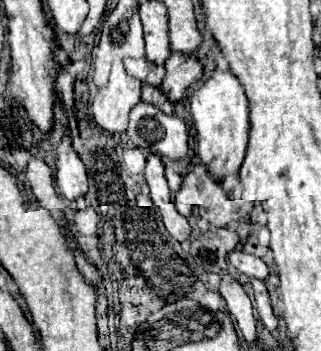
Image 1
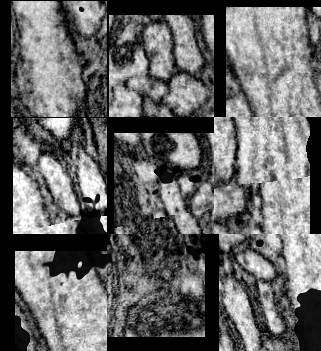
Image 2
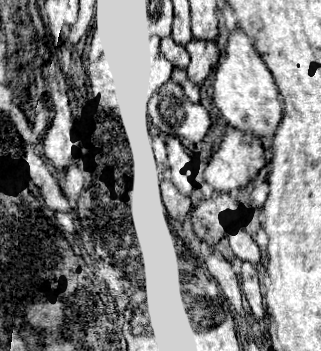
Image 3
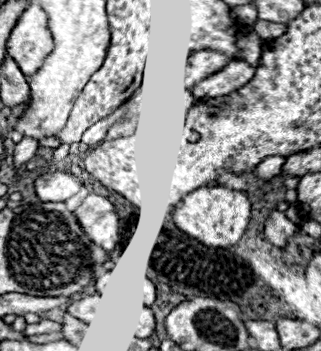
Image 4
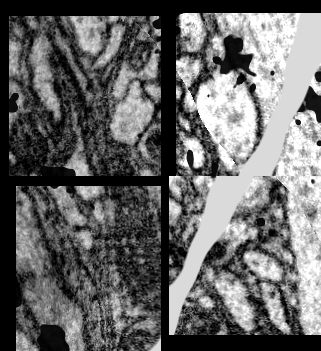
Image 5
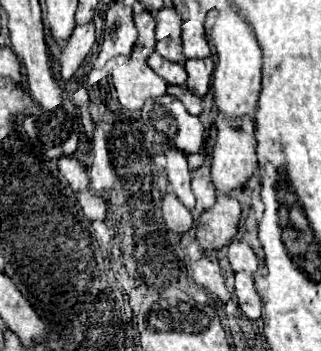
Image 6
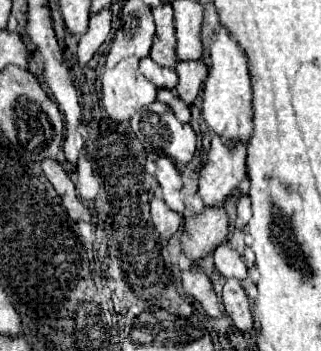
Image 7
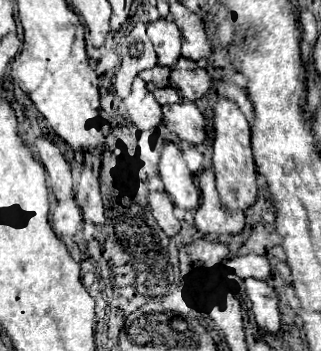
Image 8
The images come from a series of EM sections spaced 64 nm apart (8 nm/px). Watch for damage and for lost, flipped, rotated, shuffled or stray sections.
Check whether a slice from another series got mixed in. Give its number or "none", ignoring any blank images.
4

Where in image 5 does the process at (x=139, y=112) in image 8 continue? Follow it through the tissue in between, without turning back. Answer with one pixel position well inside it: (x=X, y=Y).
(x=130, y=118)

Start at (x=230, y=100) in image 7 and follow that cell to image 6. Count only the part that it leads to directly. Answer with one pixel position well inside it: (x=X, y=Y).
(x=236, y=79)

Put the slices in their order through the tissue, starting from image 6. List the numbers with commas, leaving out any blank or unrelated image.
6, 7, 3, 5, 1, 2, 8

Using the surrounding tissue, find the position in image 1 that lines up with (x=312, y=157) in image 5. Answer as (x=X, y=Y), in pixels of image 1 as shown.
(x=283, y=147)

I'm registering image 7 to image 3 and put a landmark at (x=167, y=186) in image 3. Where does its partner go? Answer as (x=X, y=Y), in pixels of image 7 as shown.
(x=157, y=201)

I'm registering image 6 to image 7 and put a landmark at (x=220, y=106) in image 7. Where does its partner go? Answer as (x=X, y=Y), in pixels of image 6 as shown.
(x=230, y=99)

